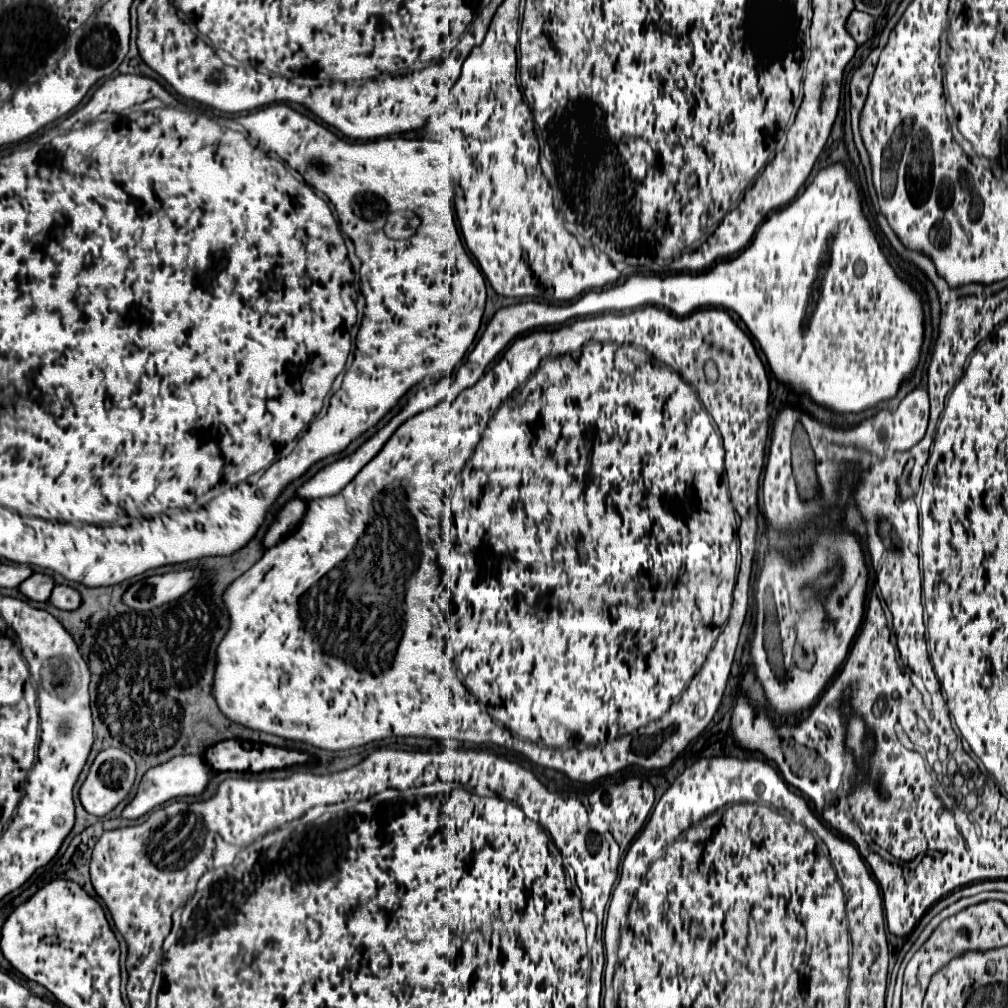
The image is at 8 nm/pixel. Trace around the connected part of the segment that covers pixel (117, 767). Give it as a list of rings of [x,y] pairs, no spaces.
[[[106,748],[102,750],[96,760],[92,762],[88,776],[80,788],[80,802],[84,806],[84,810],[92,816],[106,816],[110,810],[114,810],[132,790],[134,784],[134,776],[136,776],[136,766],[134,760],[128,752],[124,752],[122,748]]]

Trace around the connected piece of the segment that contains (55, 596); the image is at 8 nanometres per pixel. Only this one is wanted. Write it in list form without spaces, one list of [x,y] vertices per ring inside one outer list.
[[[54,586],[48,602],[60,610],[72,610],[80,606],[80,594],[68,586]]]

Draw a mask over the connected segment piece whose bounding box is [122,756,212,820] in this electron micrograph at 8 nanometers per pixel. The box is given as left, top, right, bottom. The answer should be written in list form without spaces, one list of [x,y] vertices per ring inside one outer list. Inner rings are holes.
[[[174,756],[172,760],[150,768],[150,770],[142,776],[136,796],[134,796],[134,798],[126,804],[126,808],[122,810],[122,818],[136,820],[136,818],[142,818],[142,816],[148,814],[150,810],[154,810],[156,806],[160,806],[160,804],[164,804],[164,802],[168,802],[168,800],[172,800],[172,798],[202,794],[204,788],[206,788],[206,784],[208,784],[210,772],[212,772],[212,770],[210,770],[206,764],[202,764],[202,758],[200,758],[200,756]]]

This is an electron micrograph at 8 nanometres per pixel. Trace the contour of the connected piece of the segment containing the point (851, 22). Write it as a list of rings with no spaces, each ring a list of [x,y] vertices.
[[[852,10],[848,20],[846,20],[846,30],[856,42],[864,44],[874,34],[874,18],[866,12]]]

